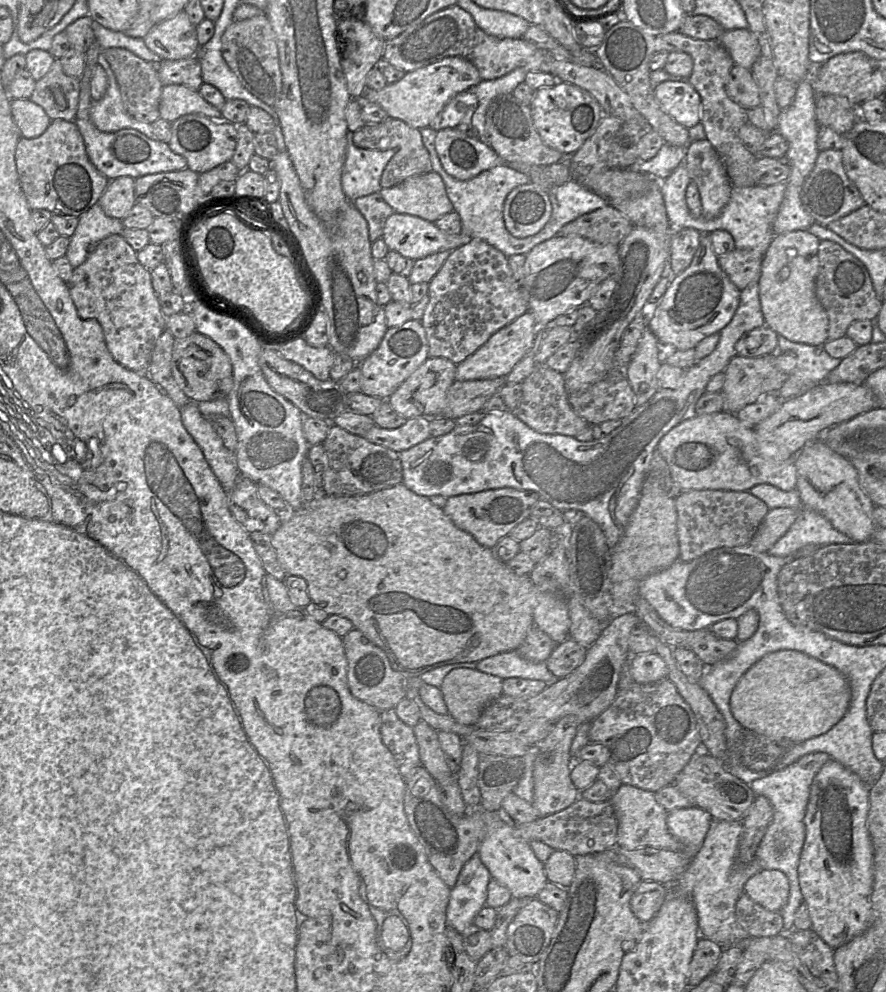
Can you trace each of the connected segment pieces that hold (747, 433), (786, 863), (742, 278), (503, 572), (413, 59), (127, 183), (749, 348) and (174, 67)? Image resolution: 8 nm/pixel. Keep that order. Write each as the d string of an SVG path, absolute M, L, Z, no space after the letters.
M718 412L696 415L671 429L657 445L657 450L667 462L673 481L681 491L723 490L748 491L759 484L769 484L782 491L796 489L797 471L794 459L773 460L759 452L754 427L741 424L735 414Z
M813 752L802 756L784 769L772 772L766 777L749 784L755 796L765 796L773 806L774 814L757 850L755 859L762 870L782 871L789 881L789 897L779 912L783 918L783 932L795 930L795 914L803 902L799 880L798 865L805 840L804 817L810 795L810 787L815 775L831 757L827 753Z
M734 249L718 256L721 269L731 282L743 290L752 282L758 282L765 253L755 249Z
M403 483L370 494L326 495L320 500L304 503L301 508L283 516L281 525L271 535L271 542L278 563L286 575L300 576L306 581L310 602L315 603L328 615L336 614L349 619L354 629L359 630L386 654L392 668L407 678L419 677L442 666L479 662L502 652L515 651L534 626L537 587L531 578L515 574L506 563L495 557L491 549L480 545L471 534L457 528L443 509L434 505L429 497L414 493Z
M456 4L429 15L400 35L386 40L382 61L411 72L449 56L470 61L482 80L502 77L518 67L550 73L551 62L555 60L550 52L522 38L499 38L485 33L472 16Z
M133 177L111 179L98 203L107 216L122 220L136 203L134 190Z
M768 326L745 333L736 343L736 355L757 358L777 352L778 334Z
M197 57L163 60L158 64L158 75L163 87L178 84L198 91L204 83L201 64Z

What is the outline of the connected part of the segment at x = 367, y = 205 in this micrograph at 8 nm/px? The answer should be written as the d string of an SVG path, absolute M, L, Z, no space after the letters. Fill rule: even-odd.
M380 192L359 197L353 204L367 221L371 244L382 238L385 222L395 211Z

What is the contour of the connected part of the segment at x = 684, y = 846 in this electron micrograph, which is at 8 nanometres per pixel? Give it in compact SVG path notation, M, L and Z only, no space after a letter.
M692 806L669 811L667 828L680 842L681 851L692 860L700 851L713 817L702 808Z

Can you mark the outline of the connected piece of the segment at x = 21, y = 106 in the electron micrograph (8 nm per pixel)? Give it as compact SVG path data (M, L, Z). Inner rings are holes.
M11 99L10 107L14 122L23 138L39 137L52 121L43 108L30 99Z

